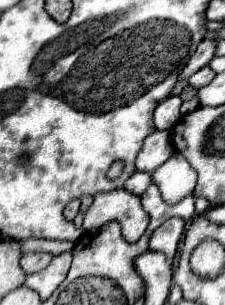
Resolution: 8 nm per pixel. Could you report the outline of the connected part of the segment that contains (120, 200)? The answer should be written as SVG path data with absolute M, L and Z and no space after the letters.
M116 188L94 196L94 202L84 214L84 230L98 230L110 220L122 224L122 232L128 242L136 242L144 234L150 218L140 204L140 196L130 194L124 188Z

